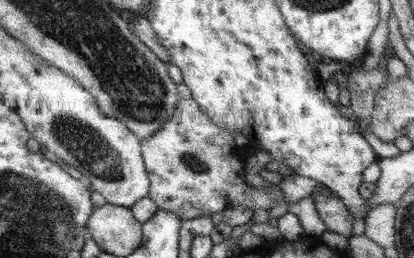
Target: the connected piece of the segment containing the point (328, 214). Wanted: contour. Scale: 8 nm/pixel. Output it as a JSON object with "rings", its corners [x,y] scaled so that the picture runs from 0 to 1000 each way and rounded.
{"rings":[[[768,740],[756,744],[754,764],[766,826],[790,888],[843,926],[855,841],[831,779],[819,760]]]}

